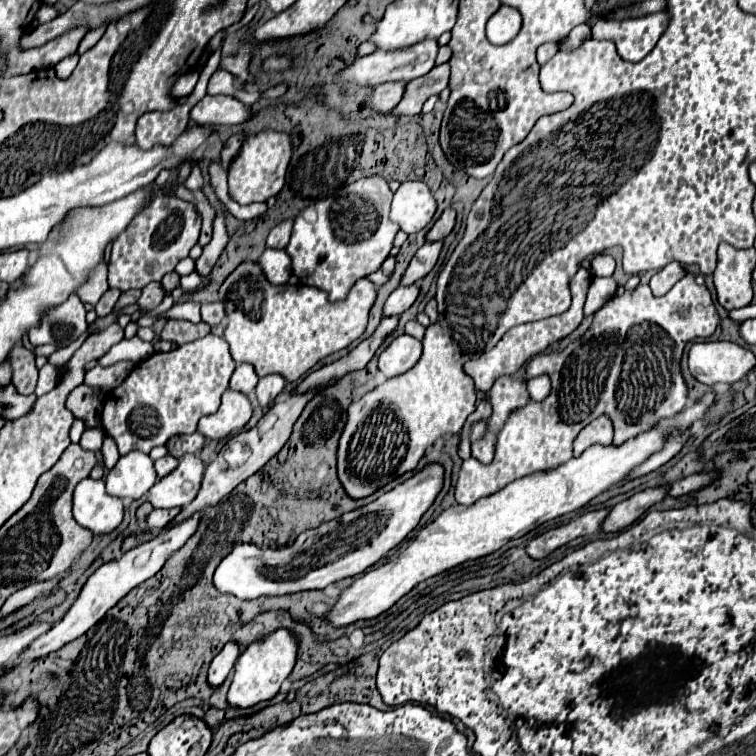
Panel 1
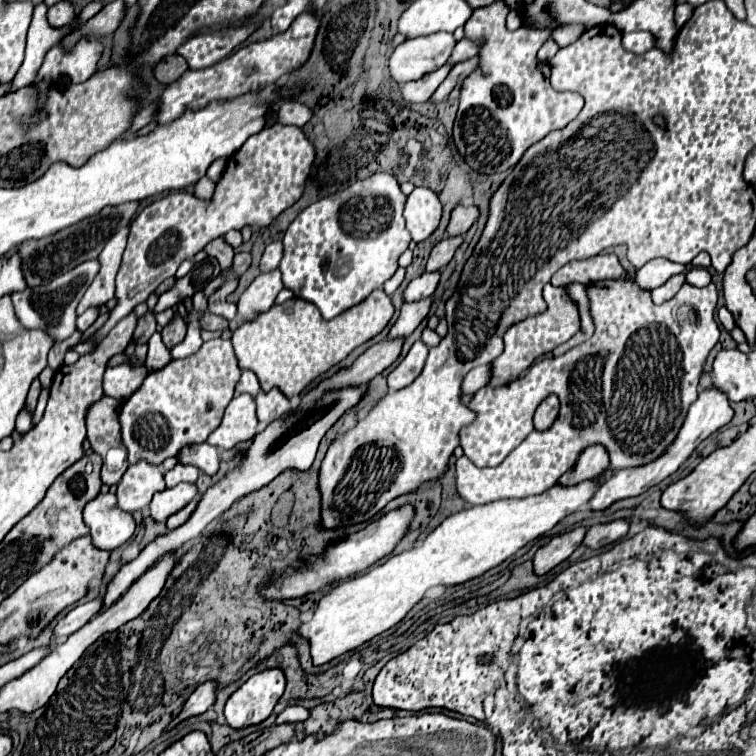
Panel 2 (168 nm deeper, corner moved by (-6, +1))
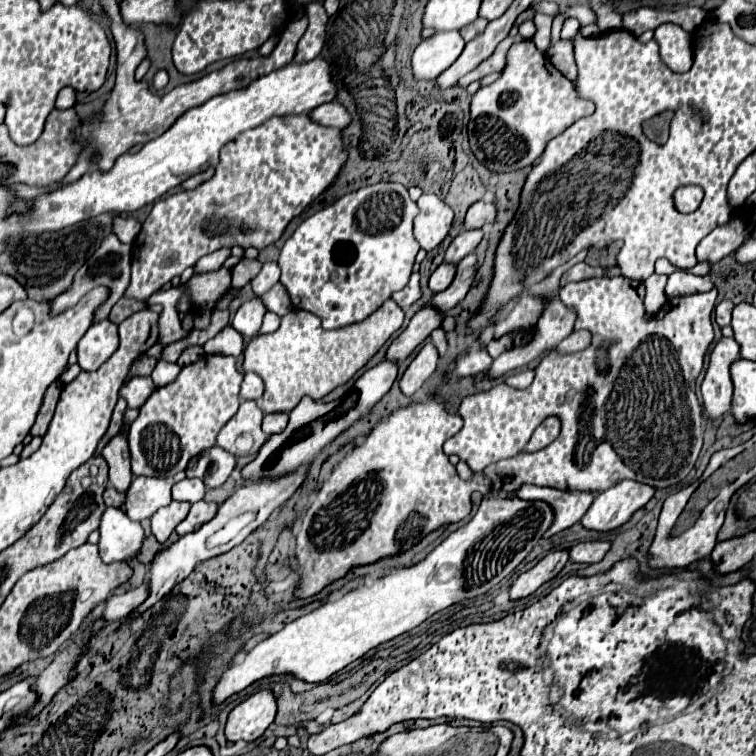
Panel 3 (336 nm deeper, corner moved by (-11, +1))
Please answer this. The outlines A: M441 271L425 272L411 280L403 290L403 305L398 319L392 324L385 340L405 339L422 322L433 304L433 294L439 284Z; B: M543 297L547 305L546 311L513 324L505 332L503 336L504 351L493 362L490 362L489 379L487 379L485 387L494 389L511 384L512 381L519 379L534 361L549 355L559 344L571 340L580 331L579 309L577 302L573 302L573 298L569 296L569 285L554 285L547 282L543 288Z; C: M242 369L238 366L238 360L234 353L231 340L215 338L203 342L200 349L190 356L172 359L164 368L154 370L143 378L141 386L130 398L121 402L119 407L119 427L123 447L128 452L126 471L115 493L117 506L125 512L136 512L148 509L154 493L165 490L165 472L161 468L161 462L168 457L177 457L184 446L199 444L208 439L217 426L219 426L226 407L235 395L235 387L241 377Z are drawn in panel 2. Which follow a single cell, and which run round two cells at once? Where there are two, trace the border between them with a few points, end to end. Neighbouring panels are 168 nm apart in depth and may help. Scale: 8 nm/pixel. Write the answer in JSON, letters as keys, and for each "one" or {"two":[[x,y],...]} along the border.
{"A":{"two":[[432,297],[429,296],[418,301],[406,301],[403,303]]},"B":"one","C":{"two":[[129,465],[139,459],[146,459],[160,465]]}}

